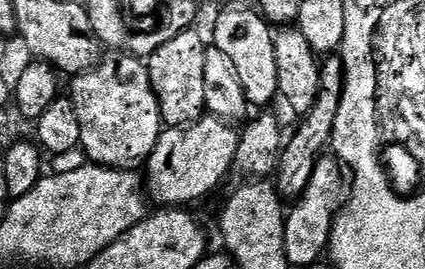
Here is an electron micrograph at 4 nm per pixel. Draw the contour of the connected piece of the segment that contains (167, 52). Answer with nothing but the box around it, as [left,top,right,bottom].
[145,27,207,127]

